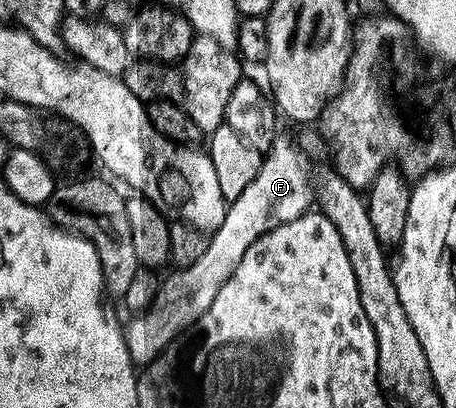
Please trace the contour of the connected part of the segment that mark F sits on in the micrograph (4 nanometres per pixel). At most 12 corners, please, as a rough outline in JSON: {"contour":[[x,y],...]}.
{"contour":[[285,134],[191,266],[124,325],[148,366],[200,321],[263,234],[315,204],[309,160]]}

